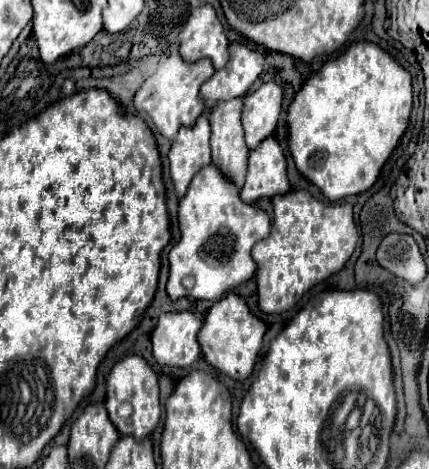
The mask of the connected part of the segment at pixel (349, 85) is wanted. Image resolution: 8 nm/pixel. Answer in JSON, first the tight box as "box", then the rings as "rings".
{"box":[288,43,412,201],"rings":[[[374,43],[350,45],[344,55],[324,63],[318,73],[306,79],[288,107],[288,143],[296,169],[330,201],[342,201],[368,191],[406,133],[412,105],[412,77],[406,69]]]}

